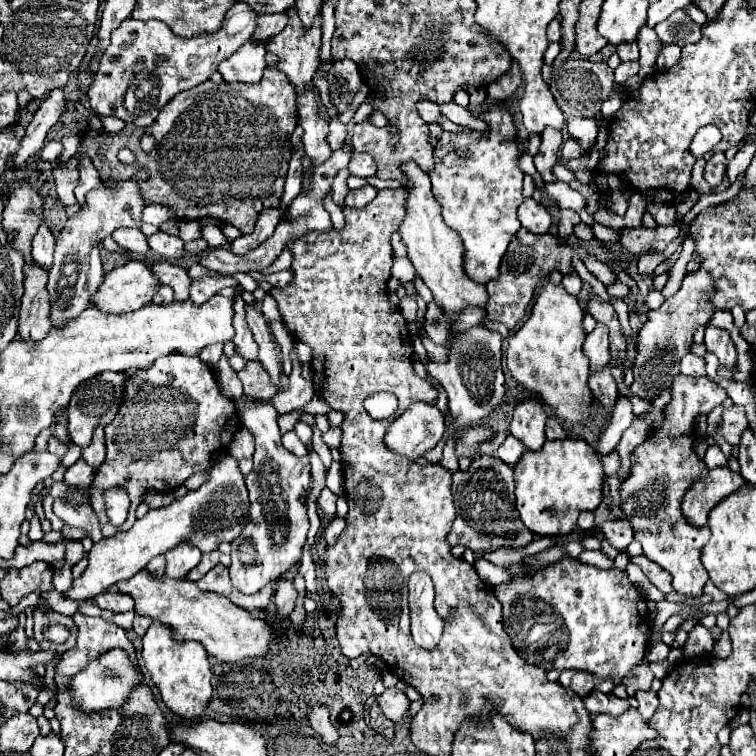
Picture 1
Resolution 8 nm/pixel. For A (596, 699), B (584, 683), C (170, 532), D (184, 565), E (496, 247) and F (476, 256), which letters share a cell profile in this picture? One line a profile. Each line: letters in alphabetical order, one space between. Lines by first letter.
A
B
C
D
E F

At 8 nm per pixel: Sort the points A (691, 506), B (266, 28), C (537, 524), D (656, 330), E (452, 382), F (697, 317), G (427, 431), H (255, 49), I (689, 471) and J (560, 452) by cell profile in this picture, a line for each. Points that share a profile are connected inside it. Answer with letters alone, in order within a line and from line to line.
A
B
C J
D F
E
G
H
I

